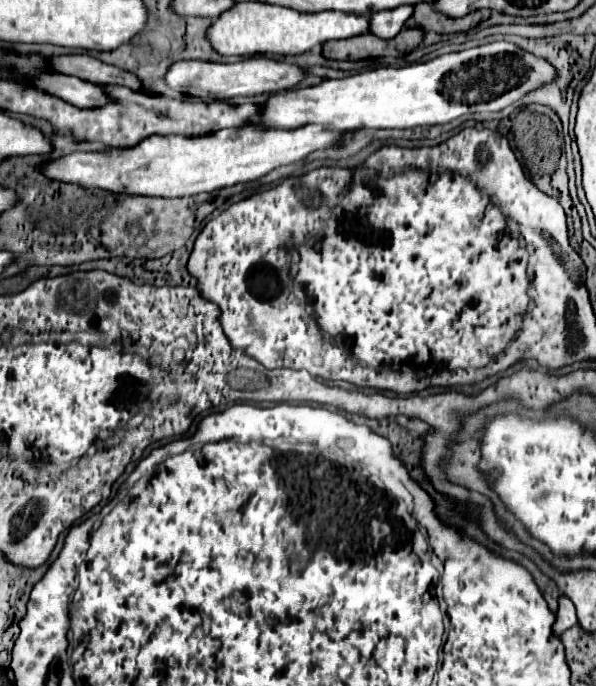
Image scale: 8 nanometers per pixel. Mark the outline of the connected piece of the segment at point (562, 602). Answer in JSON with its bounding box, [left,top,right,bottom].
[553,596,577,636]

